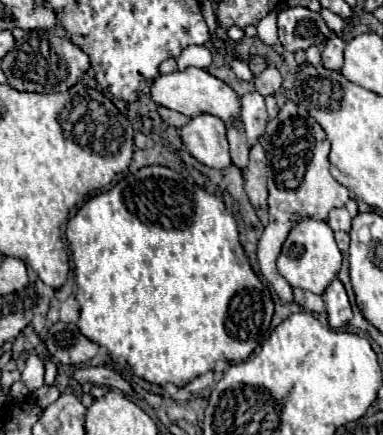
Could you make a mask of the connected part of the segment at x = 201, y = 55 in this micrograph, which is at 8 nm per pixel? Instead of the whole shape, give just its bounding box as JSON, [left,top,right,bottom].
[176,46,212,70]

